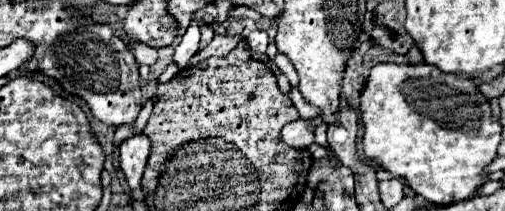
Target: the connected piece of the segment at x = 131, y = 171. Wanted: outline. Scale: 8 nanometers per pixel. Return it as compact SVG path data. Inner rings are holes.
M135 134L121 144L121 150L119 150L121 152L121 158L119 158L121 170L123 170L131 190L141 186L141 176L143 176L143 170L147 164L149 148L151 148L151 142L145 134Z

